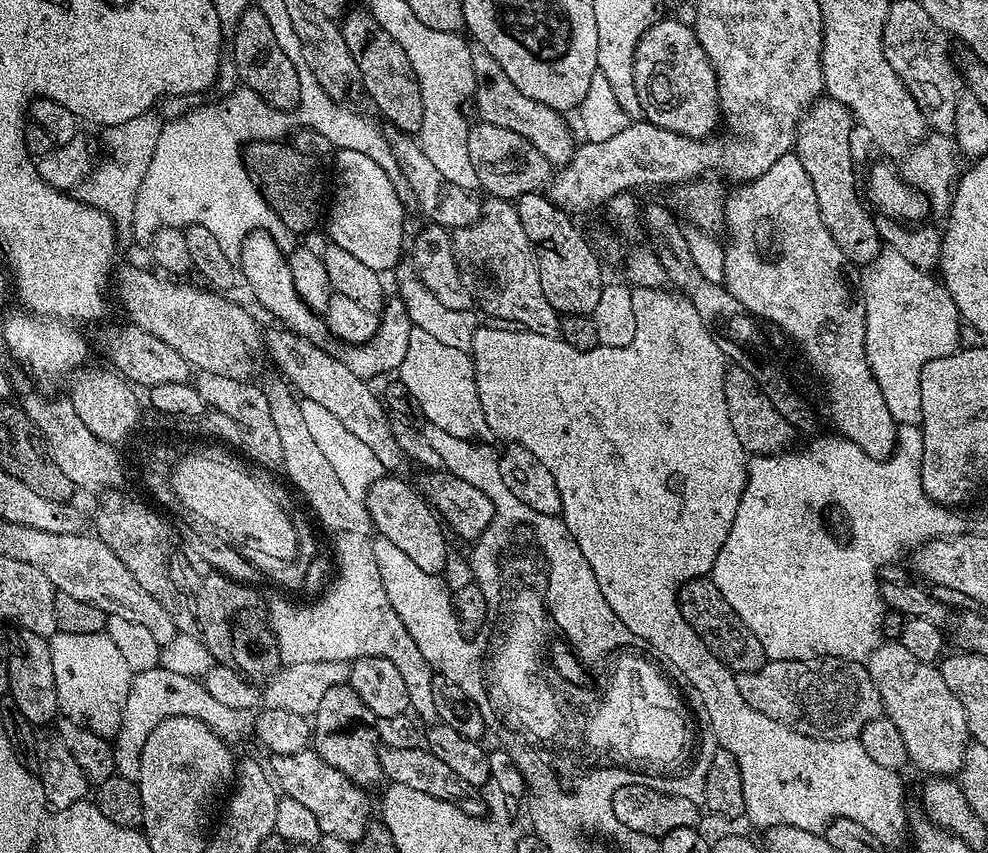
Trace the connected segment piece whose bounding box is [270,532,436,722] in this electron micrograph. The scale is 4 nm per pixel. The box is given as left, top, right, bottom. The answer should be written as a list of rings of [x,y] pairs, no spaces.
[[[345,532],[339,533],[335,540],[336,581],[313,604],[291,604],[288,600],[276,600],[272,608],[270,604],[270,623],[283,665],[335,660],[351,662],[367,656],[386,658],[398,666],[406,682],[411,711],[421,721],[435,721],[434,673],[426,658],[422,658],[414,638],[410,638],[406,626],[402,626],[402,618],[398,618],[394,606],[390,606],[386,586],[382,586],[382,574],[378,574],[378,562],[374,562],[372,540],[368,536]]]

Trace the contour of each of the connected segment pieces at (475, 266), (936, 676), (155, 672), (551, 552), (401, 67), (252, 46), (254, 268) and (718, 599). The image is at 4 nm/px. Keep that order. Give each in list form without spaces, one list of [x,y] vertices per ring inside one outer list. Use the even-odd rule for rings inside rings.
[[[488,198],[483,201],[479,220],[468,228],[452,232],[452,249],[456,263],[469,277],[476,279],[474,296],[493,321],[508,320],[525,332],[557,338],[560,334],[561,313],[546,302],[542,294],[542,278],[538,278],[536,248],[522,230],[515,203]]]
[[[882,642],[868,655],[866,667],[870,678],[874,678],[874,686],[880,691],[880,702],[883,715],[887,716],[894,726],[898,726],[898,734],[902,734],[902,742],[906,742],[909,761],[917,764],[922,771],[932,776],[947,776],[959,773],[964,765],[964,756],[968,753],[970,733],[968,731],[968,719],[962,710],[962,702],[946,686],[946,678],[942,678],[939,667],[936,664],[922,662],[922,658],[914,658],[906,646],[899,642]]]
[[[163,667],[142,670],[133,675],[123,714],[128,716],[128,720],[132,720],[132,744],[146,744],[144,728],[154,730],[158,722],[171,716],[198,718],[198,722],[206,722],[206,726],[210,726],[210,730],[214,730],[218,738],[229,742],[244,740],[247,736],[251,737],[254,732],[253,709],[234,710],[230,706],[225,706],[211,697],[199,679],[174,674]]]
[[[551,516],[546,522],[542,522],[533,518],[532,528],[535,528],[536,536],[539,536],[540,544],[552,562],[552,609],[564,630],[570,634],[570,640],[574,640],[584,654],[598,654],[600,650],[606,650],[608,646],[620,642],[620,638],[624,636],[622,627],[620,630],[606,630],[606,626],[616,626],[620,620],[617,616],[608,616],[611,608],[608,604],[602,604],[598,578],[594,578],[594,570],[590,570],[590,562],[582,558],[582,550],[578,550],[563,519]]]
[[[364,10],[357,11],[349,11],[343,17],[342,27],[346,46],[350,46],[350,54],[354,58],[354,66],[358,66],[360,71],[363,91],[368,91],[377,110],[397,128],[397,133],[416,134],[423,122],[422,91],[410,66],[410,58],[406,58],[406,50],[402,50],[402,46],[398,46],[398,42],[394,42],[386,30],[382,30],[373,16]]]
[[[249,6],[241,14],[230,37],[230,59],[236,64],[239,79],[257,92],[271,108],[295,109],[300,102],[300,69],[294,66],[290,58],[286,58],[284,47],[280,45],[278,38],[274,38],[270,22],[266,22],[266,14]]]
[[[261,230],[252,232],[245,238],[240,248],[238,270],[243,283],[245,280],[261,306],[274,317],[279,318],[277,321],[288,331],[304,336],[319,345],[323,345],[326,338],[329,339],[328,325],[299,296],[294,286],[287,255],[271,235]]]
[[[700,576],[696,580],[688,580],[680,586],[680,609],[682,618],[690,622],[690,626],[698,634],[698,638],[727,668],[733,670],[747,670],[753,672],[758,670],[766,662],[762,642],[754,638],[754,630],[738,618],[738,614],[722,598],[722,590],[708,576]]]

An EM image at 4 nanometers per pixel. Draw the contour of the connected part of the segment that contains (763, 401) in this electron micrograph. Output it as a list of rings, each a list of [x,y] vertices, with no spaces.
[[[731,365],[725,369],[723,389],[726,398],[727,413],[730,416],[731,430],[738,437],[744,452],[750,456],[775,455],[791,444],[796,429],[774,406],[762,386],[748,371],[741,367]]]

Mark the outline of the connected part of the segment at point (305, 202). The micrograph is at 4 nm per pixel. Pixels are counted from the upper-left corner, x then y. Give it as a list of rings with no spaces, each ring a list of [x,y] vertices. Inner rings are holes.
[[[254,140],[244,149],[244,158],[252,179],[289,233],[308,232],[320,220],[320,207],[325,207],[324,172],[312,156],[291,148],[288,142]]]

